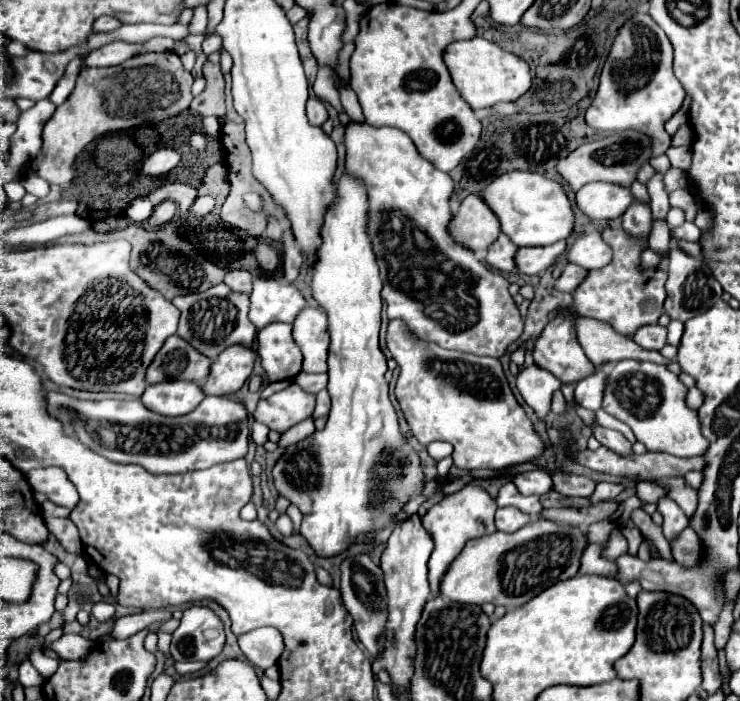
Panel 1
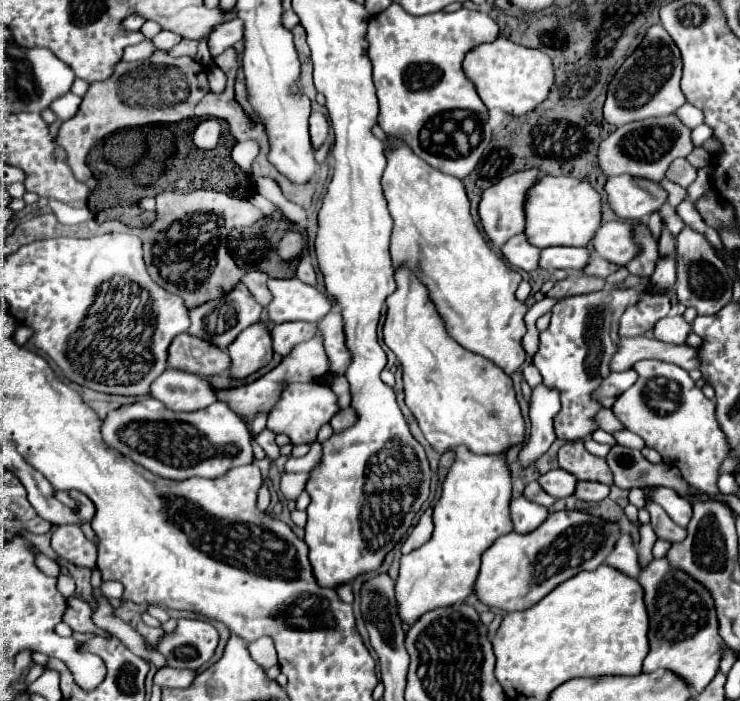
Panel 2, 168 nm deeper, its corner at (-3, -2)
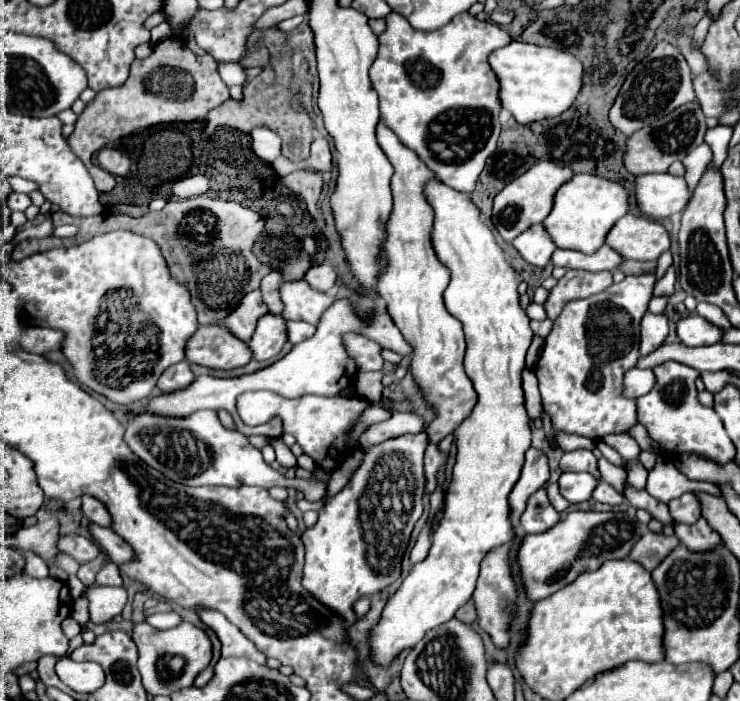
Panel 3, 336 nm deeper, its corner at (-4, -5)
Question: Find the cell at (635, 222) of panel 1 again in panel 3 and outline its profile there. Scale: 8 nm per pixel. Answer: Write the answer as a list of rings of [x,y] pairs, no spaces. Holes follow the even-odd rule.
[[[654,274],[626,276],[620,284],[612,284],[608,290],[592,298],[568,302],[568,306],[564,306],[560,318],[552,326],[552,332],[544,340],[544,348],[536,364],[542,406],[546,414],[552,418],[552,426],[556,430],[600,440],[602,436],[608,436],[608,434],[622,434],[638,422],[636,400],[630,400],[622,394],[624,372],[628,372],[630,368],[636,368],[636,362],[640,358],[640,352],[638,352],[640,320],[646,314],[648,302],[652,298],[654,282],[656,282]]]

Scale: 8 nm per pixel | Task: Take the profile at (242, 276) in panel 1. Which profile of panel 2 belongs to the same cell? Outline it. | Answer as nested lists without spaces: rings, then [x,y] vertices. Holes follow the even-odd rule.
[[[249,271],[241,283],[245,283],[245,287],[251,291],[251,295],[257,299],[257,303],[261,303],[263,307],[267,307],[267,303],[271,301],[271,293],[267,291],[267,275],[263,271]]]

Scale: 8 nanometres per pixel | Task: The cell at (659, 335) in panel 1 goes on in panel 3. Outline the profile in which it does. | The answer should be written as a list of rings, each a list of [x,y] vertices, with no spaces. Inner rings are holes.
[[[690,314],[690,316],[682,318],[676,324],[676,332],[678,332],[678,336],[684,344],[686,342],[712,342],[712,344],[718,344],[724,336],[722,328],[718,328],[716,324],[704,320],[698,314]]]

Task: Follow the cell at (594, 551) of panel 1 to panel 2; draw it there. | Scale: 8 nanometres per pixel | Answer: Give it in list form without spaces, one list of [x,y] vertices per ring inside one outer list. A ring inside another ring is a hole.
[[[621,535],[619,541],[615,543],[611,555],[607,555],[605,559],[605,565],[609,567],[615,567],[617,571],[637,579],[639,577],[639,565],[637,565],[637,549],[633,547],[631,543],[631,537],[629,535]]]

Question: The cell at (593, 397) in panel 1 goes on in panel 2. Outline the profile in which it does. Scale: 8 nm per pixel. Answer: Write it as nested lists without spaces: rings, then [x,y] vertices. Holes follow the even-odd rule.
[[[627,369],[621,373],[609,373],[603,383],[593,391],[593,399],[599,401],[603,407],[613,407],[615,399],[635,383],[635,371]]]

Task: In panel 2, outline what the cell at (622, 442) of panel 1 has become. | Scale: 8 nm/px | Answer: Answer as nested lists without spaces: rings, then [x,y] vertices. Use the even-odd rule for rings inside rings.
[[[613,445],[607,463],[613,471],[615,485],[621,489],[633,489],[643,485],[663,485],[671,487],[677,493],[687,491],[687,483],[681,479],[681,473],[677,467],[671,467],[667,463],[649,463],[641,451],[627,449],[623,445]]]

